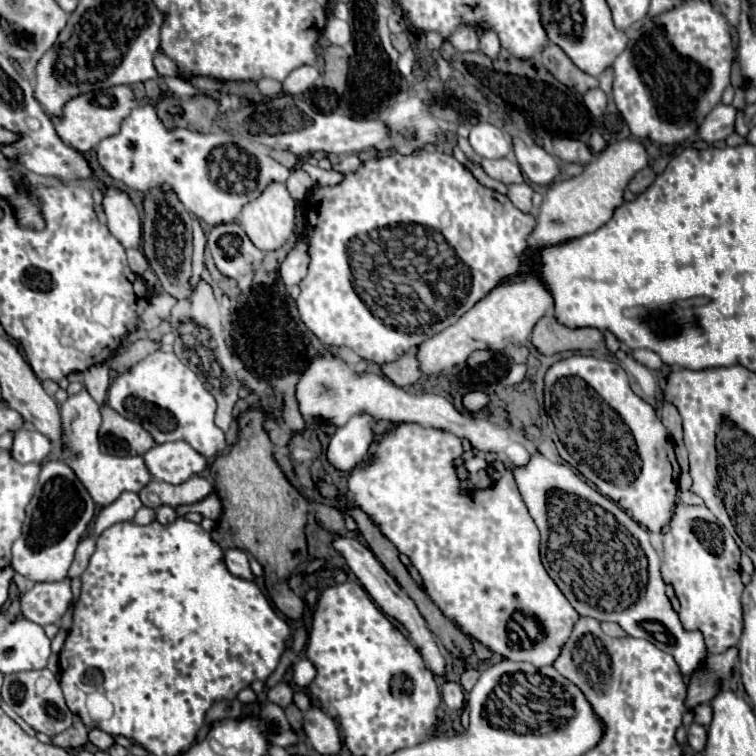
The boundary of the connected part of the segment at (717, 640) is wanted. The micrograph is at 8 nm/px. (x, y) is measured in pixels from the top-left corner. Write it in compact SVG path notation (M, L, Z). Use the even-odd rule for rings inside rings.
M673 505L669 531L663 535L661 573L671 583L681 609L679 619L685 629L699 629L709 653L725 653L741 637L741 567L739 547L731 533L717 521L705 505Z

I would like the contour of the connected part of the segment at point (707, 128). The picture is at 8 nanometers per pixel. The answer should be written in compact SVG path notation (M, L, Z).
M719 103L699 125L697 129L697 137L707 141L707 143L715 143L715 141L725 141L733 131L735 131L735 115L737 111L731 105L723 105Z

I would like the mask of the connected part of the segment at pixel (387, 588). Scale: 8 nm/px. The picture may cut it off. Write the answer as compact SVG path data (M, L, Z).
M337 537L333 541L333 547L347 559L347 565L349 569L357 575L357 579L361 581L361 585L369 591L371 599L381 607L381 611L393 619L397 619L399 623L403 623L403 627L407 629L411 641L415 643L415 647L419 647L419 653L423 657L423 661L427 663L427 667L441 679L445 679L447 675L447 661L445 661L445 655L441 653L441 647L437 643L437 639L433 637L433 633L429 631L425 619L421 617L417 605L411 601L411 597L399 587L399 583L385 571L385 567L377 561L377 557L369 551L369 547L365 547L363 543L359 543L357 539L351 539L351 537Z

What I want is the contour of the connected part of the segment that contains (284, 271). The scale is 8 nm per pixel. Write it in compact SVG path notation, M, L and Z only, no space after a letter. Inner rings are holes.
M303 237L303 239L299 239L299 243L289 251L285 261L281 263L281 267L279 267L281 281L285 285L299 283L307 275L309 261L311 261L311 257L309 257L309 239Z

